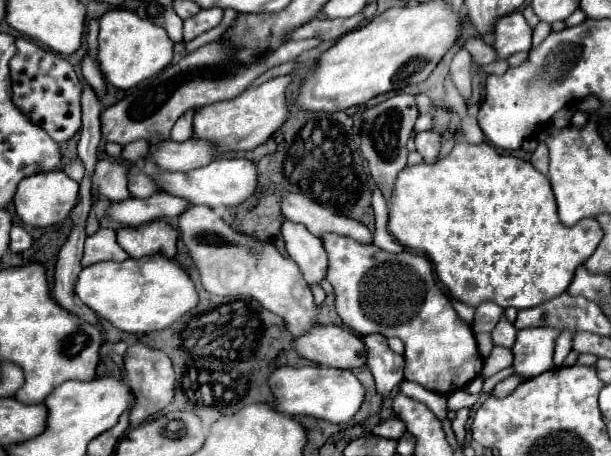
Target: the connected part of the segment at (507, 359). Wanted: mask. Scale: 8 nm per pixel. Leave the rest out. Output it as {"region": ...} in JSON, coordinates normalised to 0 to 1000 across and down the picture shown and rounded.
{"region":[[[809,759],[805,776],[792,794],[792,811],[786,825],[799,829],[799,825],[805,825],[805,820],[812,820],[831,803],[838,803],[838,768],[822,763],[822,759]]]}

